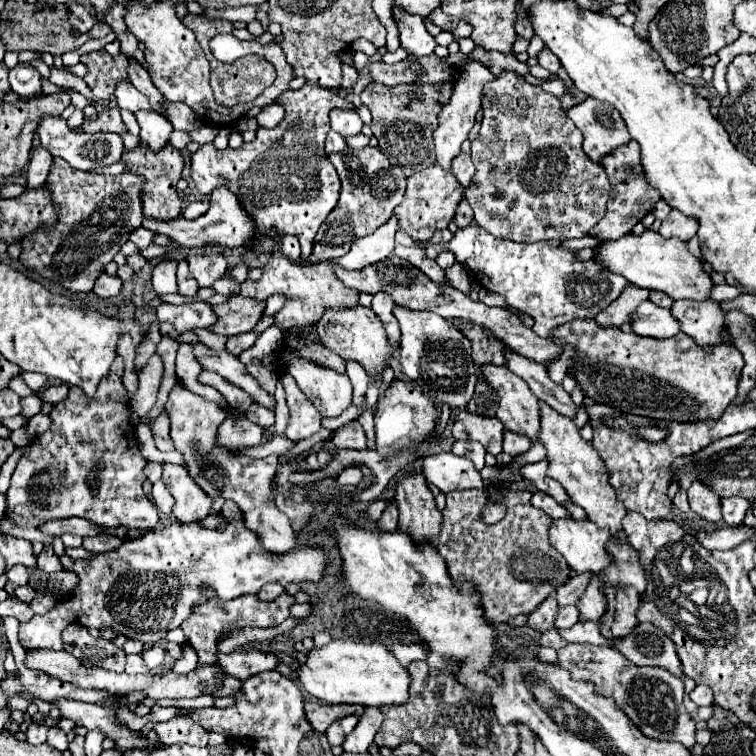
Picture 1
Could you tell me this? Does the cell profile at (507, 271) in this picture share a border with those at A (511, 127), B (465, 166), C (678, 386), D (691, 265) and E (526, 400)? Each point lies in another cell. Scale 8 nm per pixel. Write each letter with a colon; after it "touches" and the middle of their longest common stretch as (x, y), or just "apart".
A: touches (491, 233)
B: apart
C: touches (569, 321)
D: touches (611, 269)
E: apart

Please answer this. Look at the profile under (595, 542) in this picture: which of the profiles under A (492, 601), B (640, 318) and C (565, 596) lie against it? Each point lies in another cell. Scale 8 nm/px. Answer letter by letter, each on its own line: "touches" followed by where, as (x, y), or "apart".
A: touches (556, 548)
B: apart
C: touches (584, 571)

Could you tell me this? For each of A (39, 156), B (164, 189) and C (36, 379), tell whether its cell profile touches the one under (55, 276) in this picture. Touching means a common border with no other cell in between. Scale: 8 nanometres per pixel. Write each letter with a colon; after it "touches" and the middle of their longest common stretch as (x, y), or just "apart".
A: touches (49, 170)
B: touches (140, 188)
C: apart

